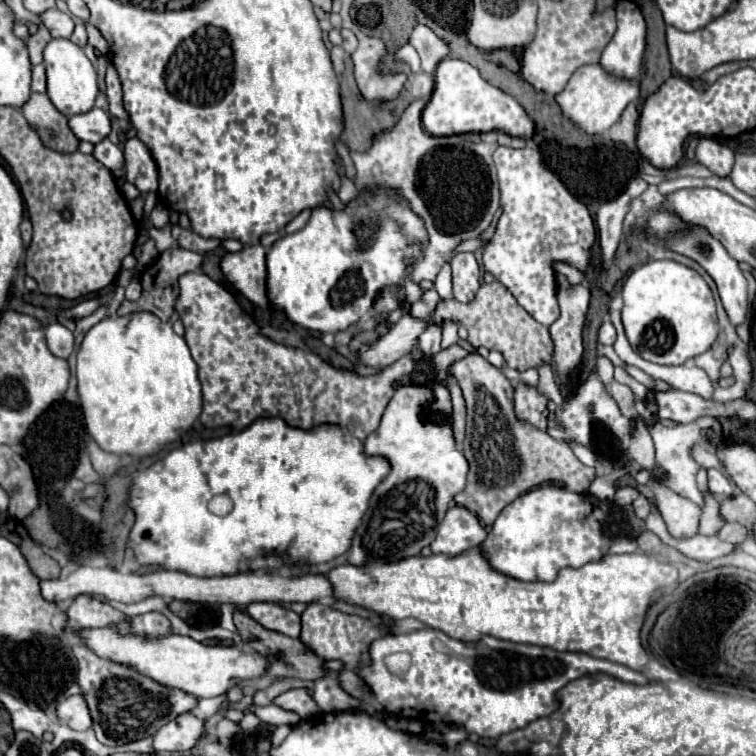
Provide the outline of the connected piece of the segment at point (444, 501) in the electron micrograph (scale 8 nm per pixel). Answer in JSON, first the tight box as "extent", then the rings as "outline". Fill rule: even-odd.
{"extent":[345,382,469,566],"outline":[[[439,382],[395,388],[379,428],[365,440],[365,454],[389,458],[391,470],[369,500],[369,510],[345,558],[349,564],[369,566],[371,562],[399,562],[417,556],[433,542],[449,502],[465,488],[469,472],[463,452],[455,448],[451,408],[449,390]]]}

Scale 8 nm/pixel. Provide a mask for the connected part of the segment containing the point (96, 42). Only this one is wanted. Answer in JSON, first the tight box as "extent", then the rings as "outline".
{"extent":[85,24,109,54],"outline":[[[85,24],[85,28],[87,28],[87,38],[89,38],[89,44],[91,44],[93,48],[97,48],[101,54],[105,54],[105,50],[107,50],[109,46],[107,46],[105,38],[101,36],[101,32],[99,32],[93,24]]]}

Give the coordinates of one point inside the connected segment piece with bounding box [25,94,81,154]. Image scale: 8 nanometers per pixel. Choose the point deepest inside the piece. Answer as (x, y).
(53, 128)

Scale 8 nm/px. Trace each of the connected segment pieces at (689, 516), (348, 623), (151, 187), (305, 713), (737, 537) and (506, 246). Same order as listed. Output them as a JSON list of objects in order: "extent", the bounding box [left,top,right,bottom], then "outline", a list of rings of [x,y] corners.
[{"extent":[653,480,701,538],"outline":[[[657,480],[653,484],[653,492],[655,492],[661,516],[663,516],[665,524],[667,524],[671,536],[691,538],[691,536],[699,534],[701,508],[695,502],[675,494],[673,490],[659,484]]]},{"extent":[301,602,381,670],"outline":[[[313,602],[307,606],[307,610],[301,616],[301,642],[319,658],[323,660],[341,660],[345,662],[345,668],[353,670],[361,662],[369,662],[367,648],[369,644],[381,636],[379,628],[363,618],[349,616],[337,610],[331,610],[327,604]]]},{"extent":[123,138,159,192],"outline":[[[129,138],[123,146],[125,160],[127,160],[127,180],[137,186],[139,192],[157,192],[159,184],[159,172],[157,162],[153,160],[153,154],[141,140]]]},{"extent":[273,688,317,718],"outline":[[[291,688],[289,692],[283,692],[281,696],[277,696],[273,704],[281,706],[283,710],[297,712],[301,718],[309,718],[317,710],[317,704],[307,688]]]},{"extent":[715,522,745,544],"outline":[[[725,522],[723,528],[715,534],[715,538],[723,540],[723,542],[729,542],[729,544],[739,544],[745,540],[745,526],[743,524],[737,524],[737,522]]]},{"extent":[483,146,597,324],"outline":[[[499,146],[493,154],[493,162],[499,174],[501,186],[501,216],[493,238],[483,248],[483,268],[501,282],[515,300],[541,324],[553,324],[559,318],[557,306],[557,284],[555,284],[555,264],[565,262],[569,266],[585,272],[591,266],[591,248],[597,240],[595,220],[587,210],[587,204],[575,198],[563,182],[541,162],[541,156],[533,148],[507,148]]]}]

